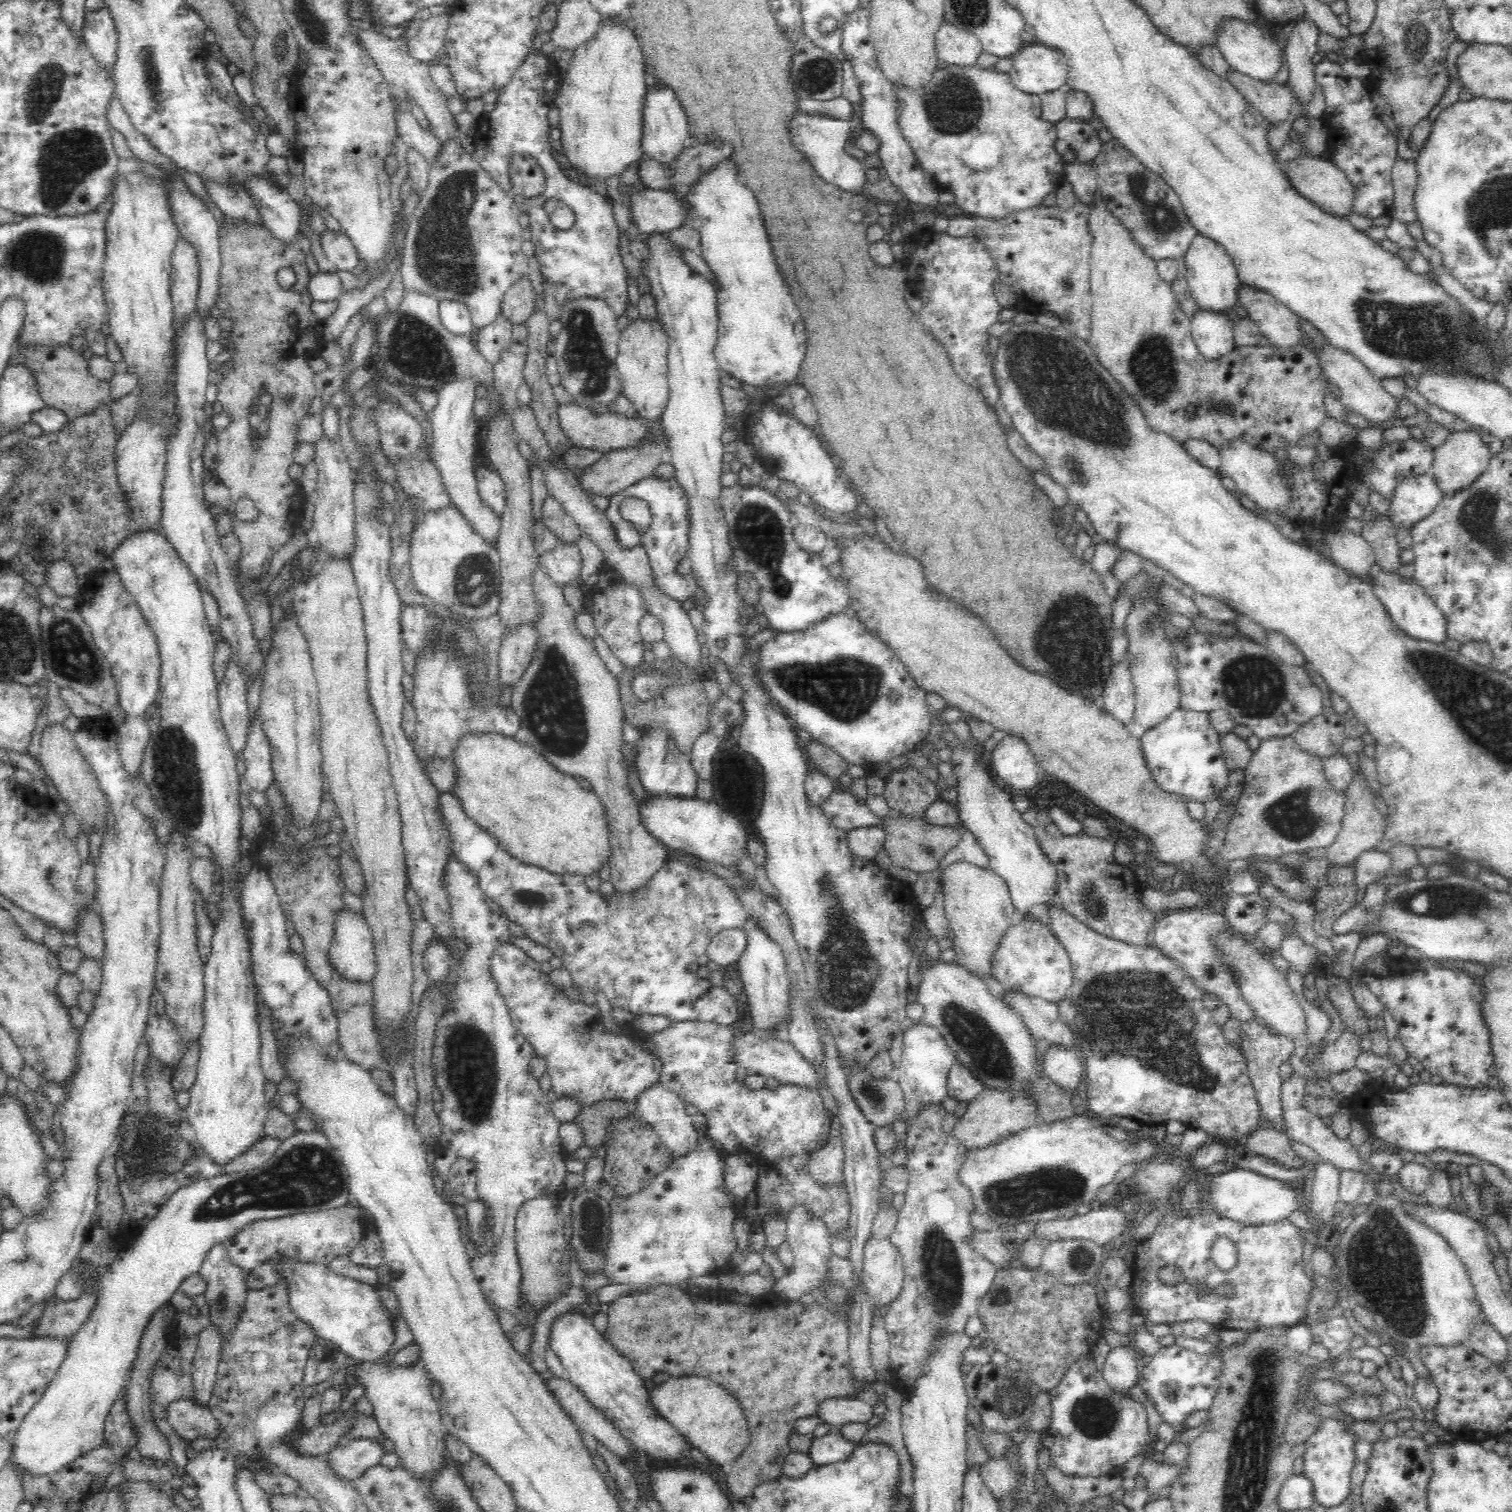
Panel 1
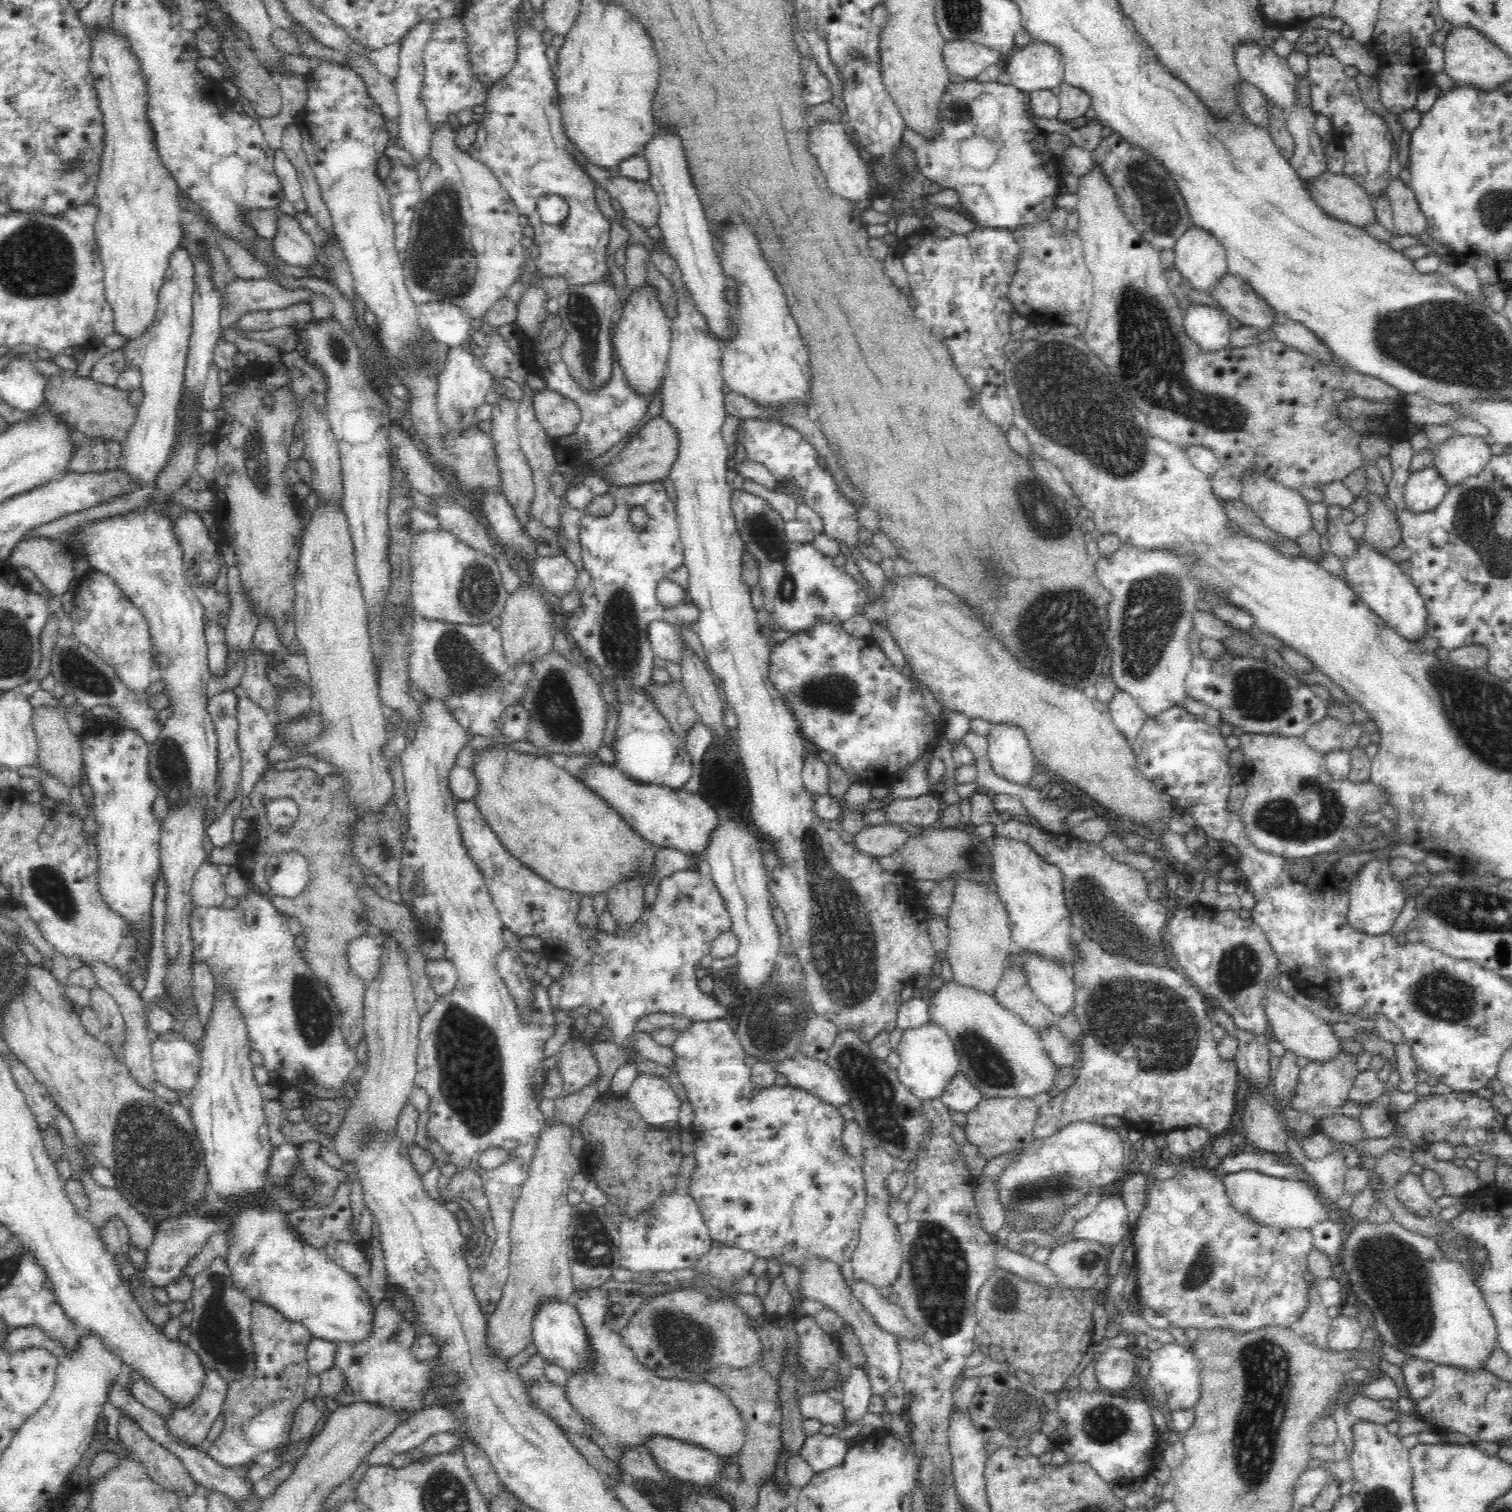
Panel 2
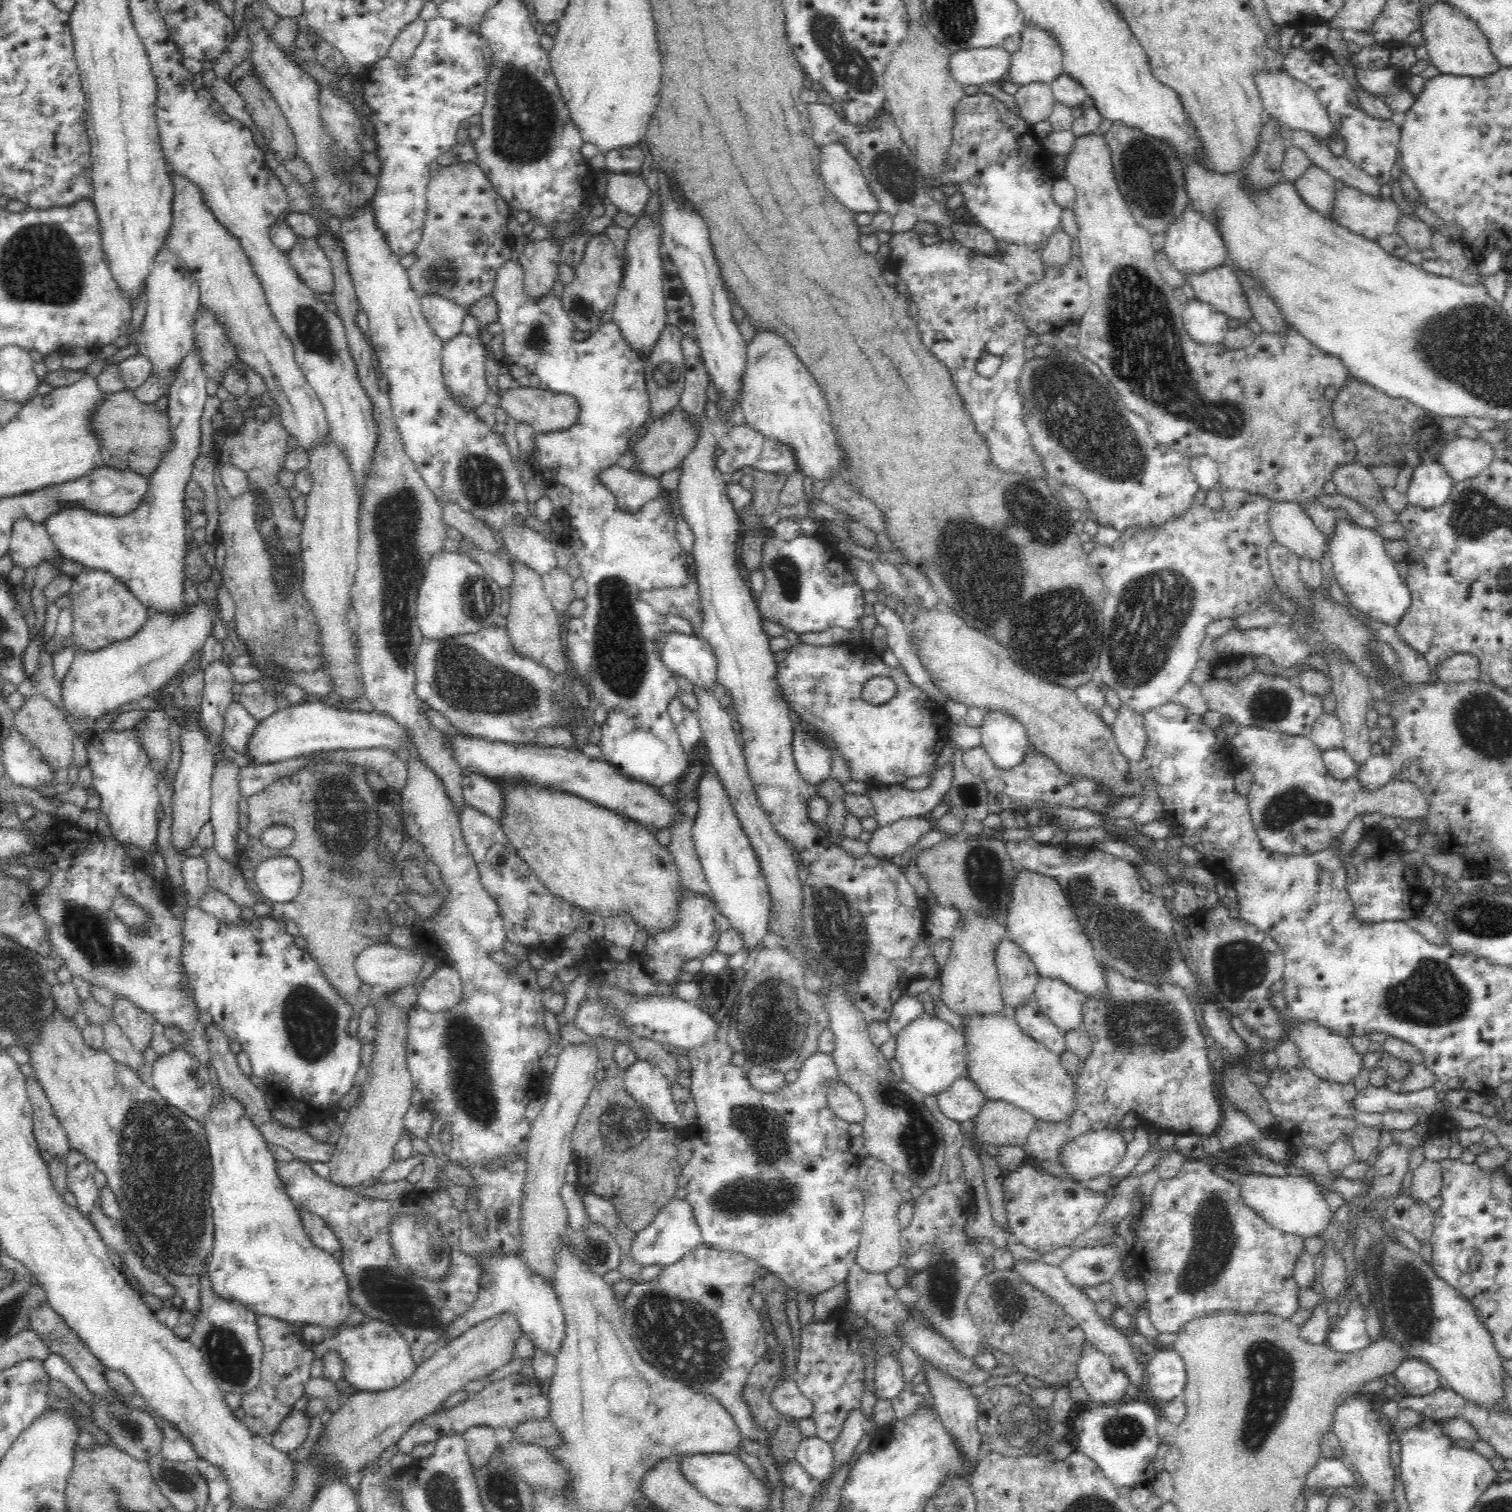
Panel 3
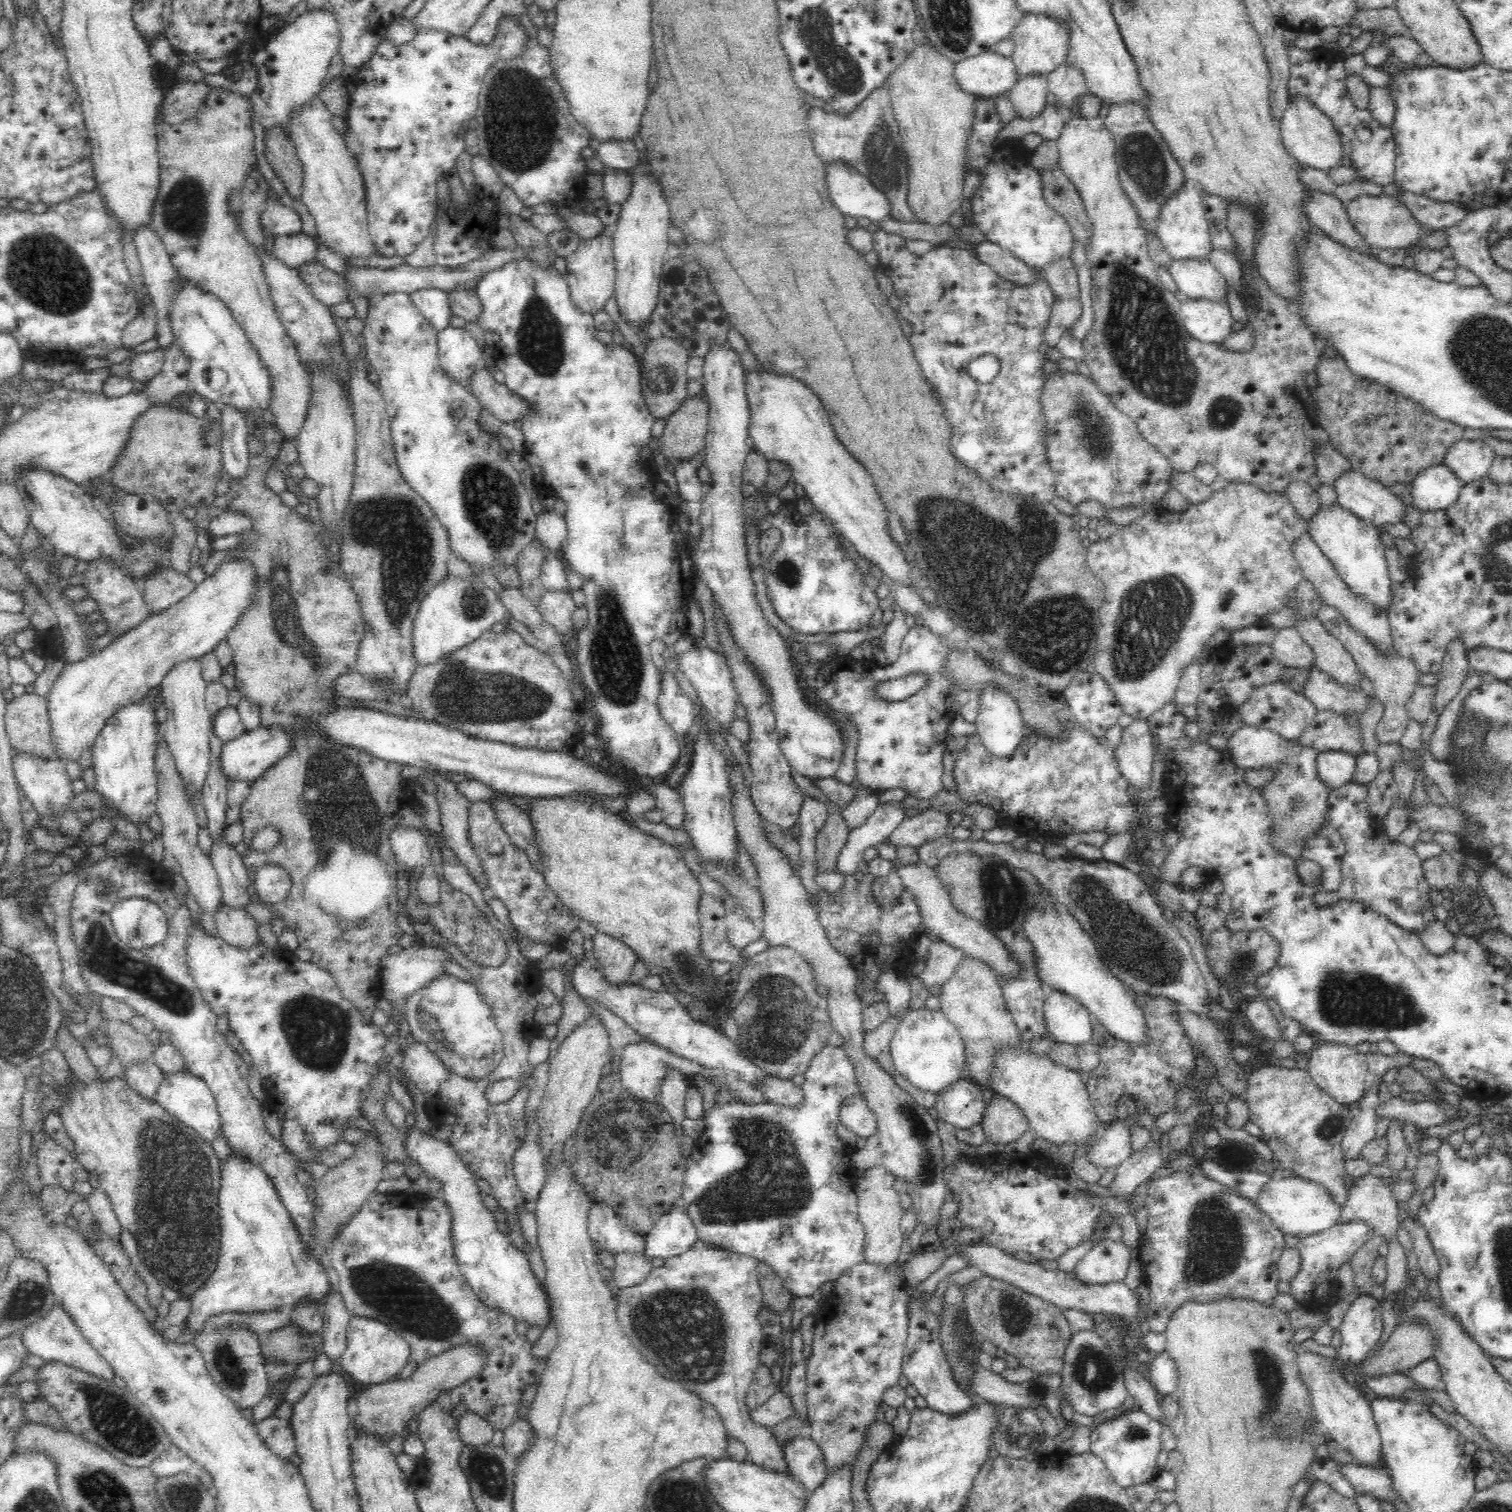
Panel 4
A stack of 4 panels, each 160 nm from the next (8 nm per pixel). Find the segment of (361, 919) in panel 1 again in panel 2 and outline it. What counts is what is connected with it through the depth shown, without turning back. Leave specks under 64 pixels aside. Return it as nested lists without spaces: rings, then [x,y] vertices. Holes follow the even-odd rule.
[[[368,934],[352,938],[346,946],[345,958],[348,959],[348,966],[356,977],[365,982],[371,981],[380,970],[380,956],[382,956],[380,940]]]

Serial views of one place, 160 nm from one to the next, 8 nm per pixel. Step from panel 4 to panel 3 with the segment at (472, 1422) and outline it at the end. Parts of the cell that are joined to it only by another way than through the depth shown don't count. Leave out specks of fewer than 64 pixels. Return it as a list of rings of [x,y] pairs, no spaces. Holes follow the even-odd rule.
[[[473,1427],[463,1434],[466,1442],[466,1453],[471,1465],[476,1469],[486,1469],[495,1454],[496,1438],[494,1429],[489,1427]]]

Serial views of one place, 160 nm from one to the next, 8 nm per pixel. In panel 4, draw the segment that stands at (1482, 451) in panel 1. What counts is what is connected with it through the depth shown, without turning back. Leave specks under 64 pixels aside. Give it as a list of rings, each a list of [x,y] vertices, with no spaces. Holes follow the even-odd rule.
[[[1480,438],[1460,439],[1446,451],[1443,465],[1452,470],[1460,483],[1466,484],[1486,477],[1495,456],[1495,451]]]

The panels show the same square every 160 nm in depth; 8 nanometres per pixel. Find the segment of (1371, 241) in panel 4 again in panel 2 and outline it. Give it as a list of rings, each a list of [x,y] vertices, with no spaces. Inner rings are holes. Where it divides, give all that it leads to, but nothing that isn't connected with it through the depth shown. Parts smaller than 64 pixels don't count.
[[[1328,169],[1318,173],[1313,179],[1304,179],[1303,188],[1308,196],[1331,217],[1362,227],[1375,218],[1374,205],[1367,197],[1366,191],[1346,174],[1332,174]]]

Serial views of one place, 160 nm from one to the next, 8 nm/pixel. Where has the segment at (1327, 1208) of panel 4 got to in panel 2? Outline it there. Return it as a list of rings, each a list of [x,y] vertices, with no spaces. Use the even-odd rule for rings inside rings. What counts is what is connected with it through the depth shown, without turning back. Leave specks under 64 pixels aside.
[[[1257,1170],[1232,1172],[1221,1181],[1231,1208],[1262,1226],[1310,1228],[1327,1220],[1326,1206],[1319,1200],[1314,1187],[1304,1181],[1268,1176]]]

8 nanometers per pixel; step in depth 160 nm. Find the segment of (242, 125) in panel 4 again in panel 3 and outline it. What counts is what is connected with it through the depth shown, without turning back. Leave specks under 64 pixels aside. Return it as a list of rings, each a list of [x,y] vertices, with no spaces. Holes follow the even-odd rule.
[[[171,172],[170,177],[174,183],[174,220],[165,247],[182,259],[189,274],[198,281],[201,306],[209,310],[225,330],[235,354],[262,376],[270,396],[280,405],[280,423],[296,437],[299,447],[307,453],[328,447],[331,436],[322,401],[300,370],[293,344],[275,321],[240,242],[212,216],[189,180]]]

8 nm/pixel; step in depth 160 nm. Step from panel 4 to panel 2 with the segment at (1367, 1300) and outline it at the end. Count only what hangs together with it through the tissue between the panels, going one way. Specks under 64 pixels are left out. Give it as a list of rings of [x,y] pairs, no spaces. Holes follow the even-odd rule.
[[[1339,1314],[1333,1319],[1327,1334],[1329,1348],[1336,1351],[1350,1351],[1363,1346],[1362,1326],[1356,1317]]]

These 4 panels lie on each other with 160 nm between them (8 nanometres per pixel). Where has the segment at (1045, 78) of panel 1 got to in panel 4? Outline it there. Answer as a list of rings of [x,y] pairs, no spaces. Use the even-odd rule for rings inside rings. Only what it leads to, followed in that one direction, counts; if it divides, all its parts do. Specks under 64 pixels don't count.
[[[1026,15],[1018,22],[1009,39],[1014,42],[1011,59],[1015,64],[1015,78],[1026,76],[1042,76],[1050,74],[1058,66],[1067,62],[1068,27],[1059,24],[1057,20],[1042,15]]]

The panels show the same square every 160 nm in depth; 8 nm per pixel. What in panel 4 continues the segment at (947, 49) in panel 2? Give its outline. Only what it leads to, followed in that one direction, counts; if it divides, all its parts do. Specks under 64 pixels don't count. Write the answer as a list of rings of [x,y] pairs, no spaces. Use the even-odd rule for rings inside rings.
[[[992,49],[958,59],[953,75],[962,90],[980,98],[1008,95],[1017,81],[1015,64],[1011,57]]]

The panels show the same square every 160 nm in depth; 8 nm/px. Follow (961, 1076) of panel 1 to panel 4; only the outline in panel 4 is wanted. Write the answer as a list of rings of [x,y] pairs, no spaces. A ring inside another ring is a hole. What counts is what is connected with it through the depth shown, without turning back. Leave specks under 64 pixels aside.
[[[963,1077],[956,1083],[952,1084],[950,1088],[946,1088],[937,1093],[935,1108],[938,1111],[938,1116],[954,1125],[956,1128],[968,1128],[973,1124],[981,1121],[983,1112],[985,1110],[985,1104],[983,1100],[983,1094],[981,1087]]]

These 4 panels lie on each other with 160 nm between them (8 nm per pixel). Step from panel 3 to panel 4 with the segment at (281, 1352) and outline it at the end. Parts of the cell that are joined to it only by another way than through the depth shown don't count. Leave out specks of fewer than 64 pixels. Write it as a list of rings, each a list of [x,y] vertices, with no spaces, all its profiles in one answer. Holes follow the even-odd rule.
[[[266,1355],[264,1359],[265,1373],[267,1374],[266,1396],[272,1398],[278,1392],[278,1400],[274,1402],[274,1410],[284,1402],[284,1394],[290,1383],[296,1378],[300,1363],[284,1362],[278,1355]]]

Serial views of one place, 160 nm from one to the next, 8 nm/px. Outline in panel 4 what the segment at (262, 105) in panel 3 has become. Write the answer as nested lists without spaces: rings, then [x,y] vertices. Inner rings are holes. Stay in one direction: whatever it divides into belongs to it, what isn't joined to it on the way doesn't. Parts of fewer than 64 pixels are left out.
[[[280,123],[263,127],[263,132],[264,154],[268,164],[284,184],[288,194],[300,200],[303,166],[289,132]]]

